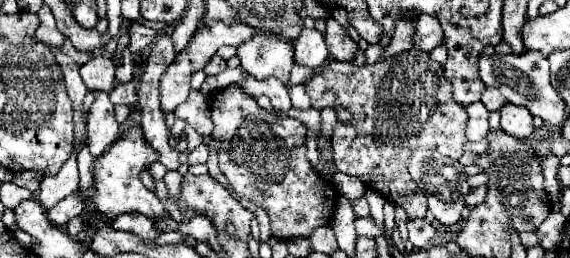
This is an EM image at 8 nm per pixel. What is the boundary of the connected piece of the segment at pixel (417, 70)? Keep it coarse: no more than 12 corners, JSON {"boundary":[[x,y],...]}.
{"boundary":[[421,50],[305,84],[345,108],[335,164],[409,220],[427,198],[413,150],[461,158],[467,114]]}

